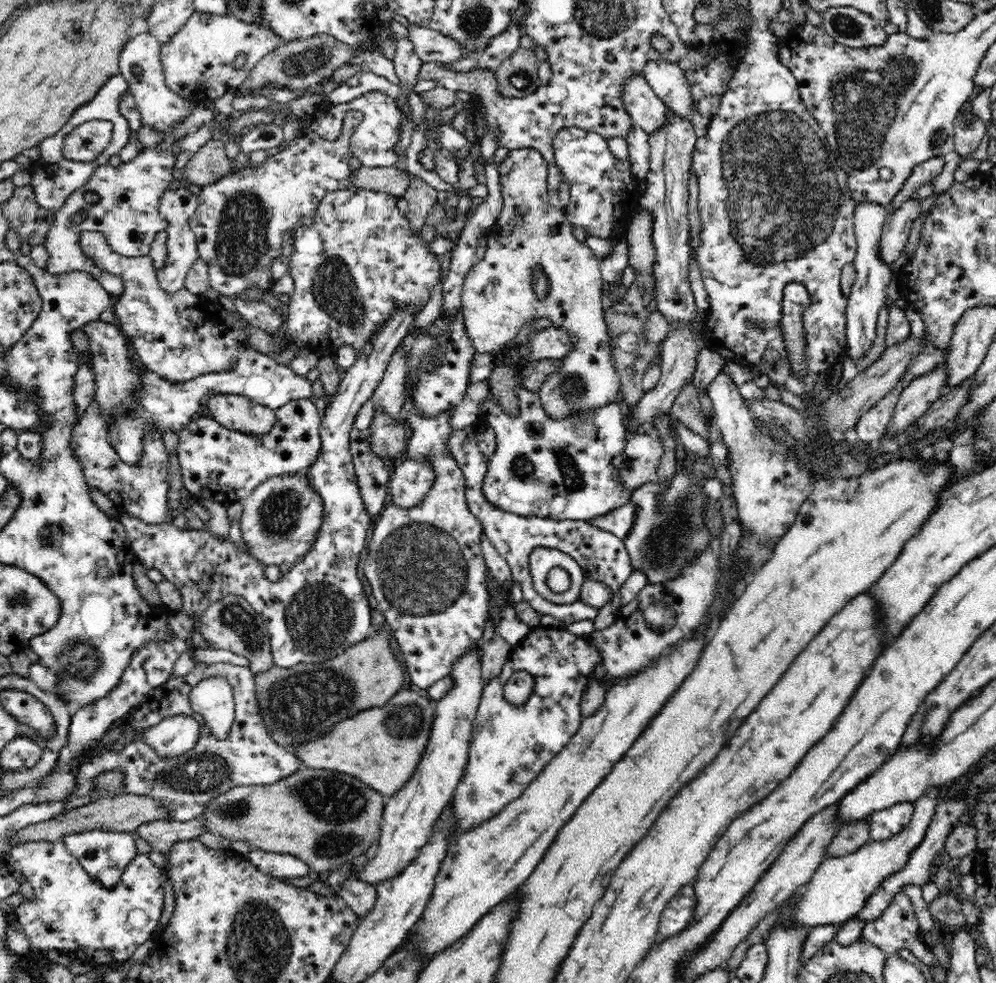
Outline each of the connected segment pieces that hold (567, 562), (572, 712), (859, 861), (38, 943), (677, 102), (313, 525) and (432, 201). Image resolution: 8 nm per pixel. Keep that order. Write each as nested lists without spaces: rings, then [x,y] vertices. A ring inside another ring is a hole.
[[[534,549],[528,556],[528,568],[534,589],[544,599],[556,604],[573,603],[580,599],[581,586],[586,578],[583,568],[571,556],[558,550]],[[552,568],[564,568],[569,572],[571,583],[563,593],[555,593],[546,583],[546,576]]]
[[[532,627],[524,640],[513,646],[502,672],[490,679],[484,687],[477,716],[473,721],[465,774],[454,790],[449,803],[453,822],[456,823],[454,831],[457,836],[466,834],[466,830],[472,830],[470,826],[478,826],[486,822],[508,803],[520,798],[527,787],[538,778],[540,772],[548,766],[550,760],[575,737],[579,732],[580,720],[582,720],[580,709],[582,694],[594,678],[593,670],[596,664],[601,664],[600,651],[592,647],[592,643],[588,642],[588,636],[576,636],[558,627]],[[518,670],[525,670],[532,674],[535,684],[526,704],[514,706],[504,698],[503,692],[508,678]]]
[[[942,787],[926,790],[926,794],[922,794],[914,802],[915,811],[908,826],[893,838],[881,842],[870,841],[847,856],[824,859],[810,882],[801,889],[801,898],[792,910],[792,923],[812,928],[825,924],[842,925],[852,920],[881,882],[892,873],[896,874],[908,862],[910,854],[916,850],[918,844],[924,840],[938,800],[942,798],[940,788]]]
[[[61,841],[20,842],[11,850],[9,864],[14,870],[26,876],[38,898],[32,902],[26,899],[26,902],[14,910],[16,921],[22,925],[35,950],[56,949],[92,967],[100,967],[127,961],[138,946],[152,938],[162,916],[164,891],[162,891],[162,870],[147,855],[138,853],[124,868],[118,884],[105,887],[80,866],[79,860],[70,854]]]
[[[661,58],[650,60],[644,64],[642,76],[668,109],[680,116],[687,116],[698,137],[706,136],[710,119],[702,116],[698,110],[693,110],[692,91],[688,88],[685,70],[678,63],[670,64]]]
[[[305,472],[284,473],[268,478],[242,499],[241,536],[248,554],[258,559],[262,568],[278,566],[281,574],[289,571],[310,551],[319,534],[324,514],[319,492],[311,487]]]
[[[410,174],[410,186],[403,197],[408,202],[409,224],[415,232],[420,232],[422,226],[426,224],[433,206],[441,200],[441,193],[420,177]]]

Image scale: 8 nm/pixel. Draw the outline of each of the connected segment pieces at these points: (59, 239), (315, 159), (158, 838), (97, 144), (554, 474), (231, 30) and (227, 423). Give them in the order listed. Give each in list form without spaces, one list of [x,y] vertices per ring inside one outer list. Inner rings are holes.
[[[162,142],[158,147],[141,150],[130,162],[118,166],[110,164],[96,168],[90,180],[73,192],[55,212],[53,226],[45,238],[49,262],[44,270],[50,275],[63,275],[68,272],[88,272],[112,297],[118,298],[125,287],[118,275],[112,275],[96,267],[82,251],[80,236],[87,231],[100,232],[113,252],[124,257],[149,256],[152,242],[158,232],[163,232],[168,222],[160,214],[159,200],[174,180],[174,164],[177,153],[174,146],[178,142]],[[86,192],[98,194],[96,203],[86,202]]]
[[[348,111],[345,114],[343,120],[343,127],[341,128],[341,135],[336,140],[326,140],[318,136],[314,131],[309,128],[305,128],[303,132],[299,134],[294,140],[279,153],[273,156],[267,156],[263,162],[256,166],[255,169],[252,167],[244,167],[243,169],[238,169],[234,171],[231,176],[227,178],[222,177],[216,182],[209,184],[202,188],[198,194],[198,206],[197,209],[191,214],[190,217],[190,227],[195,233],[195,238],[197,239],[197,252],[199,253],[199,258],[204,260],[208,264],[209,269],[209,287],[214,289],[216,292],[223,296],[240,295],[249,289],[270,289],[274,284],[272,278],[272,263],[273,260],[282,257],[282,236],[284,232],[294,231],[299,226],[302,226],[300,219],[302,216],[313,215],[316,212],[319,202],[329,193],[334,191],[343,192],[344,190],[350,189],[350,182],[348,182],[348,176],[350,176],[350,153],[349,150],[351,146],[351,136],[356,130],[356,127],[362,122],[363,114],[360,111]]]
[[[198,818],[184,822],[172,820],[155,820],[141,824],[133,834],[150,844],[152,850],[162,854],[166,859],[170,848],[179,841],[196,839],[205,832],[203,822]]]
[[[108,120],[84,122],[65,136],[62,153],[71,161],[92,162],[110,144],[111,132]]]
[[[520,384],[517,386],[517,395],[517,415],[506,413],[493,395],[482,404],[480,418],[485,418],[495,429],[496,439],[496,448],[489,460],[481,488],[489,504],[500,511],[520,516],[591,521],[629,503],[632,491],[618,479],[614,465],[615,456],[624,450],[629,437],[626,419],[622,417],[622,410],[617,403],[595,408],[592,412],[584,411],[571,418],[550,419],[545,414],[544,405],[537,398],[536,391],[527,390]]]
[[[194,11],[187,24],[171,36],[167,43],[162,43],[160,48],[160,62],[162,63],[162,72],[164,73],[165,83],[168,88],[184,99],[195,103],[210,103],[215,99],[224,96],[226,92],[230,94],[236,92],[238,86],[246,80],[250,70],[266,56],[270,54],[277,46],[281,45],[280,35],[276,37],[273,32],[263,30],[261,26],[247,24],[238,20],[234,15],[208,14]],[[241,52],[246,54],[246,61],[241,68],[235,68],[234,58]]]
[[[211,395],[207,403],[210,416],[222,426],[248,435],[266,435],[275,425],[275,411],[240,395]]]

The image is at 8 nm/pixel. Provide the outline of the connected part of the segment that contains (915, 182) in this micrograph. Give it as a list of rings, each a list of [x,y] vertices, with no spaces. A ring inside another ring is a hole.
[[[934,156],[926,162],[917,164],[906,179],[901,191],[895,194],[895,198],[889,206],[891,212],[895,211],[903,202],[906,202],[914,190],[918,190],[923,184],[931,183],[935,176],[942,172],[944,166],[944,156]]]

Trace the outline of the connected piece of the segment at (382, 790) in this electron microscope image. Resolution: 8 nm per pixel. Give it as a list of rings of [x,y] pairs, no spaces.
[[[402,688],[386,706],[360,712],[350,720],[342,720],[328,736],[294,750],[308,768],[326,768],[356,776],[376,792],[391,797],[412,779],[422,759],[422,752],[430,742],[435,718],[434,704],[430,704],[428,698]]]

